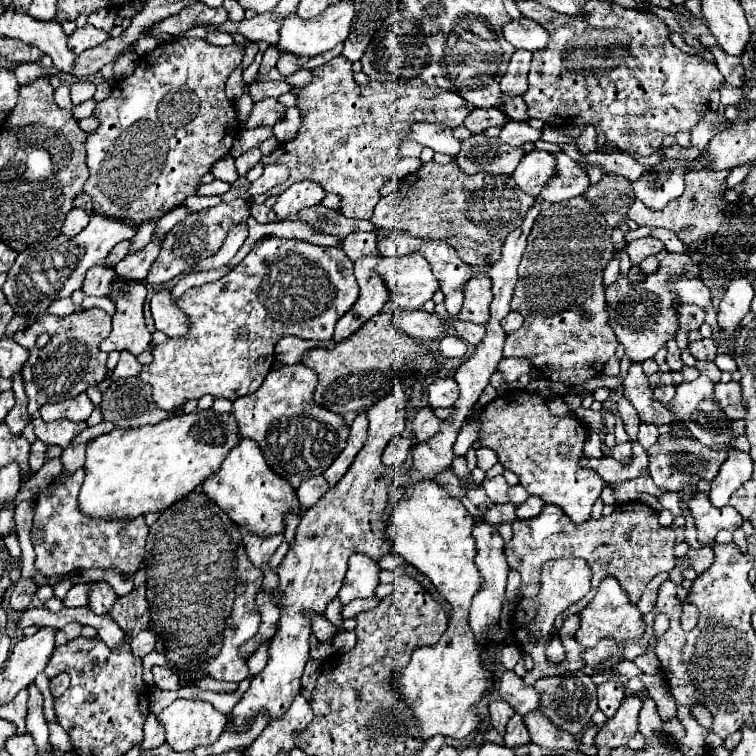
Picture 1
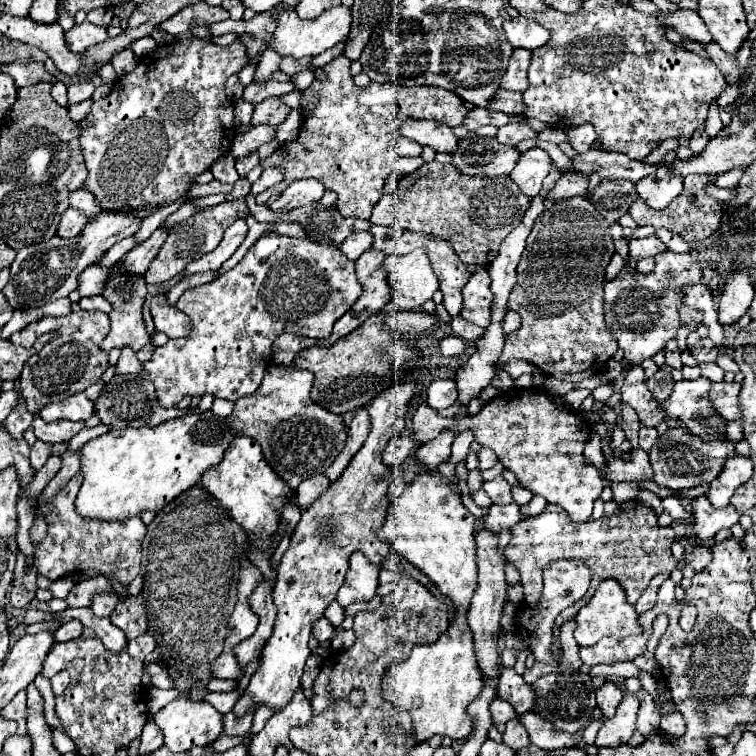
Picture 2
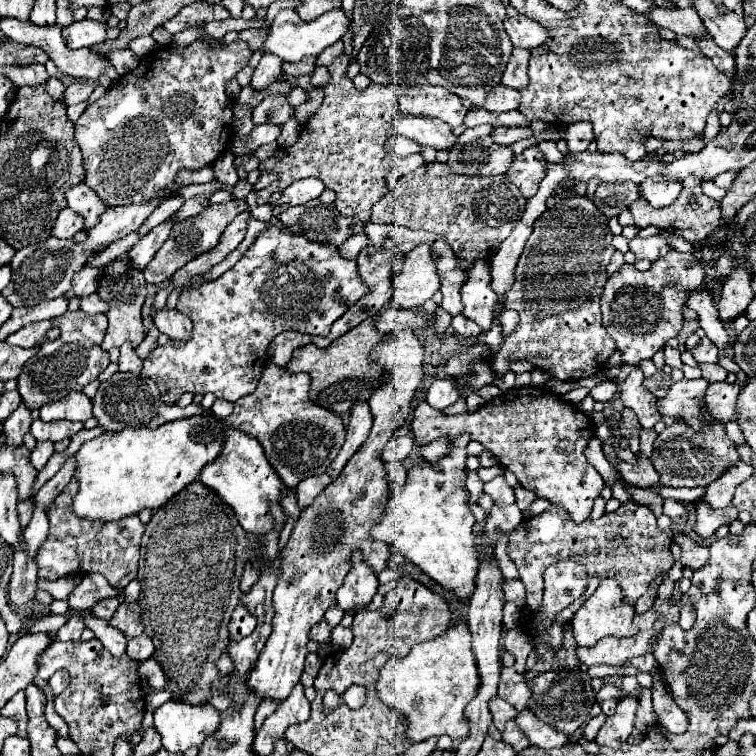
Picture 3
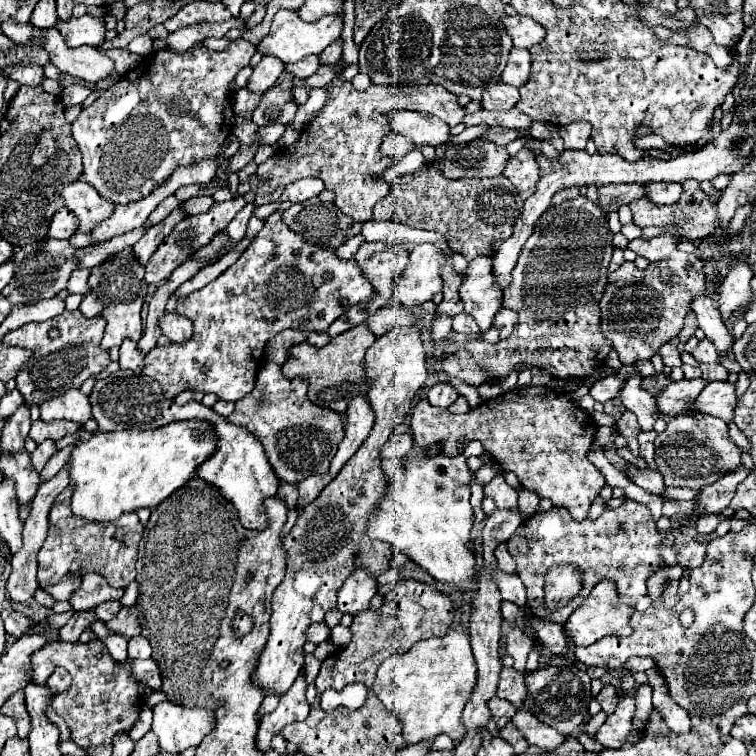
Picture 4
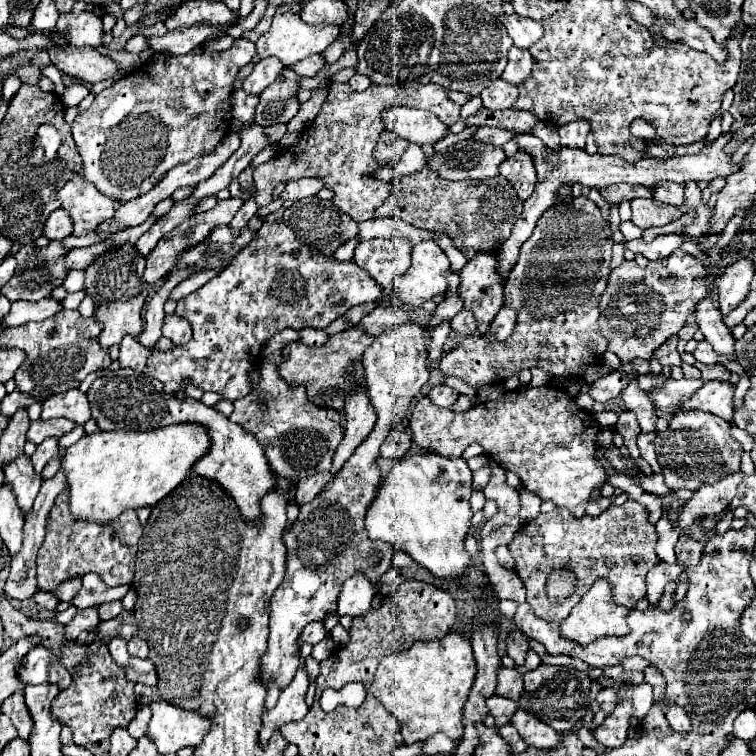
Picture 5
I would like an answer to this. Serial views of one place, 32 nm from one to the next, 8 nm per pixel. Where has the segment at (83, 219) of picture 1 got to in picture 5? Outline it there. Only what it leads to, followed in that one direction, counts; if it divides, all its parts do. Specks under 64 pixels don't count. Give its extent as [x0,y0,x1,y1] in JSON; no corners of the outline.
[44,208,72,240]

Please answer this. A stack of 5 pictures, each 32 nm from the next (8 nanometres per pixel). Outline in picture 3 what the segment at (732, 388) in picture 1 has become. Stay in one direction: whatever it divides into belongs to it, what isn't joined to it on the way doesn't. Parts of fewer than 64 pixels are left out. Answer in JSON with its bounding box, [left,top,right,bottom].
[704,382,738,422]

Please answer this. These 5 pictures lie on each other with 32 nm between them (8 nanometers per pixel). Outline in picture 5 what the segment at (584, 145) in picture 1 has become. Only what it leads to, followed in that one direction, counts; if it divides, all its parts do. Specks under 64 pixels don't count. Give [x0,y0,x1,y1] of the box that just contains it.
[558,120,590,148]

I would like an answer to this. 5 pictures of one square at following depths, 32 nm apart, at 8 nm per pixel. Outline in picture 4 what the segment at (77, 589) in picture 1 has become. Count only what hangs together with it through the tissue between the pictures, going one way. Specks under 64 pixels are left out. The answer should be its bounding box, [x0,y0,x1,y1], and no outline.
[70,574,124,612]

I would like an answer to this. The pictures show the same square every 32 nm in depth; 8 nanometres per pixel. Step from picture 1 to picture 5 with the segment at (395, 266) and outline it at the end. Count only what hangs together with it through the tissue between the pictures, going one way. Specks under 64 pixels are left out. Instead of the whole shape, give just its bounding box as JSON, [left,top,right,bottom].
[396,240,450,306]

